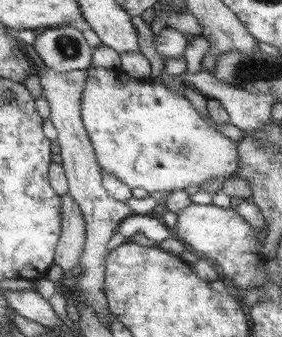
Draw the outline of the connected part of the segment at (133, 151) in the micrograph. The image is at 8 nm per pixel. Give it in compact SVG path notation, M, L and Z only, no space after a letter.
M91 66L87 74L88 82L81 95L81 118L103 172L114 174L131 189L144 188L152 193L200 186L238 171L241 156L237 152L237 142L217 132L214 125L202 118L184 96L172 94L164 84L150 84L150 79L146 80L146 84L144 81L128 80L126 74L116 72L116 69Z

